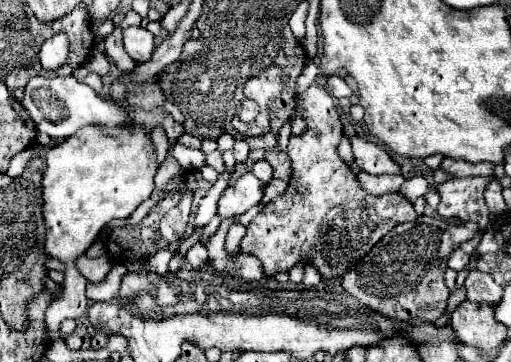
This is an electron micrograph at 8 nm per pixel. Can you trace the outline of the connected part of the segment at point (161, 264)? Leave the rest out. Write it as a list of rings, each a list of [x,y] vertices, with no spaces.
[[[161,249],[157,251],[153,257],[149,257],[149,265],[145,267],[147,271],[157,271],[157,273],[165,273],[167,267],[169,267],[169,261],[173,259],[175,251],[171,249]]]

